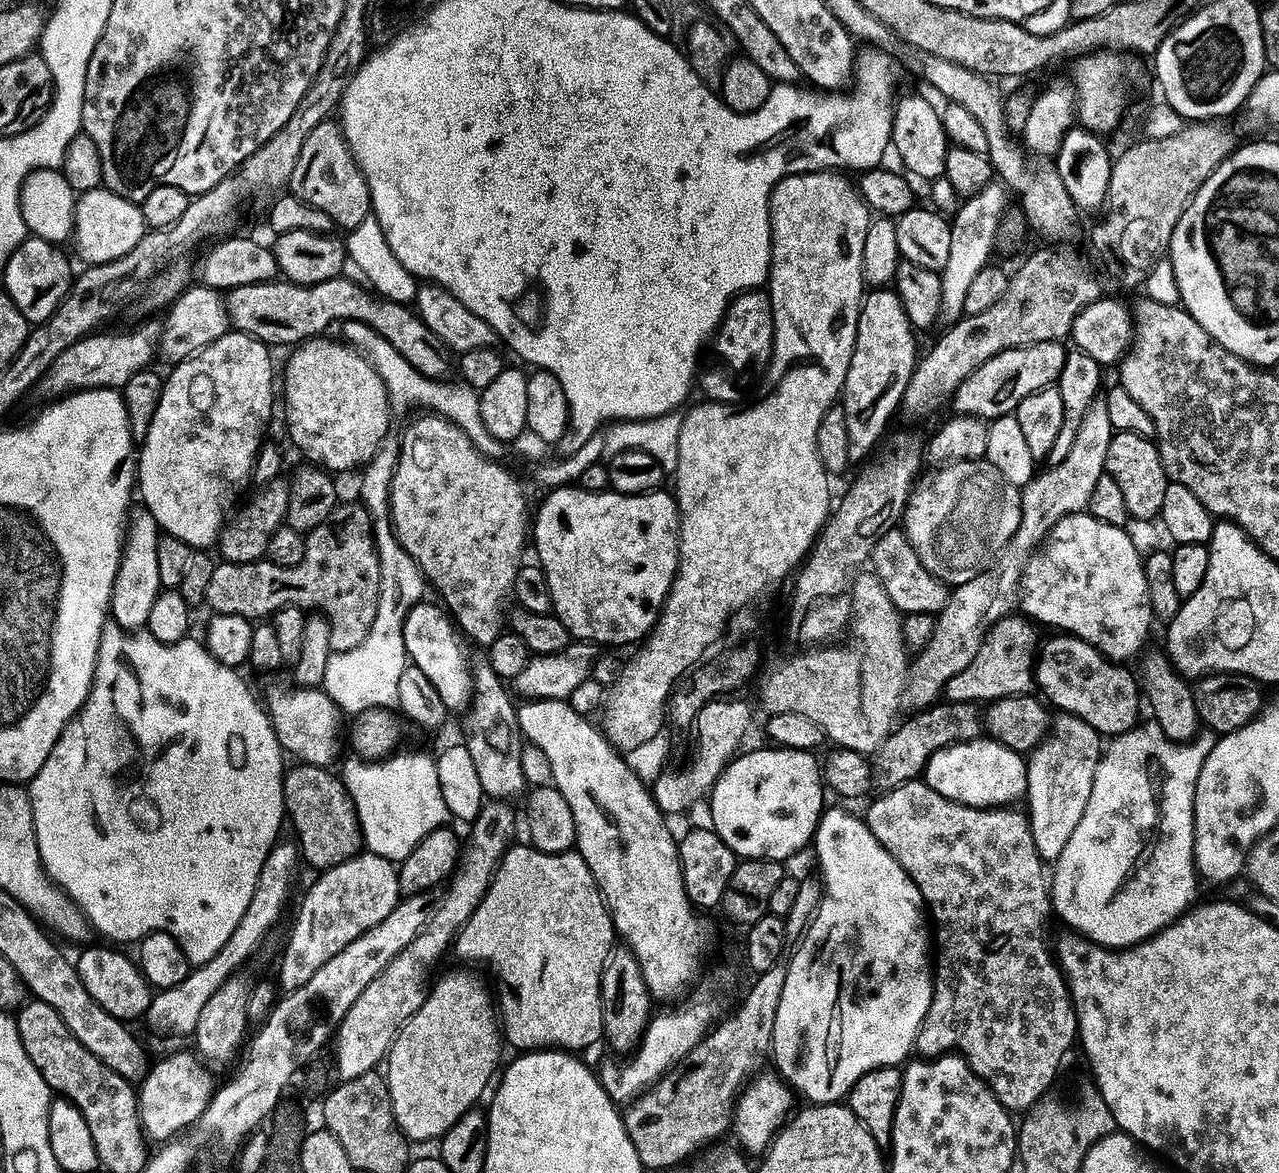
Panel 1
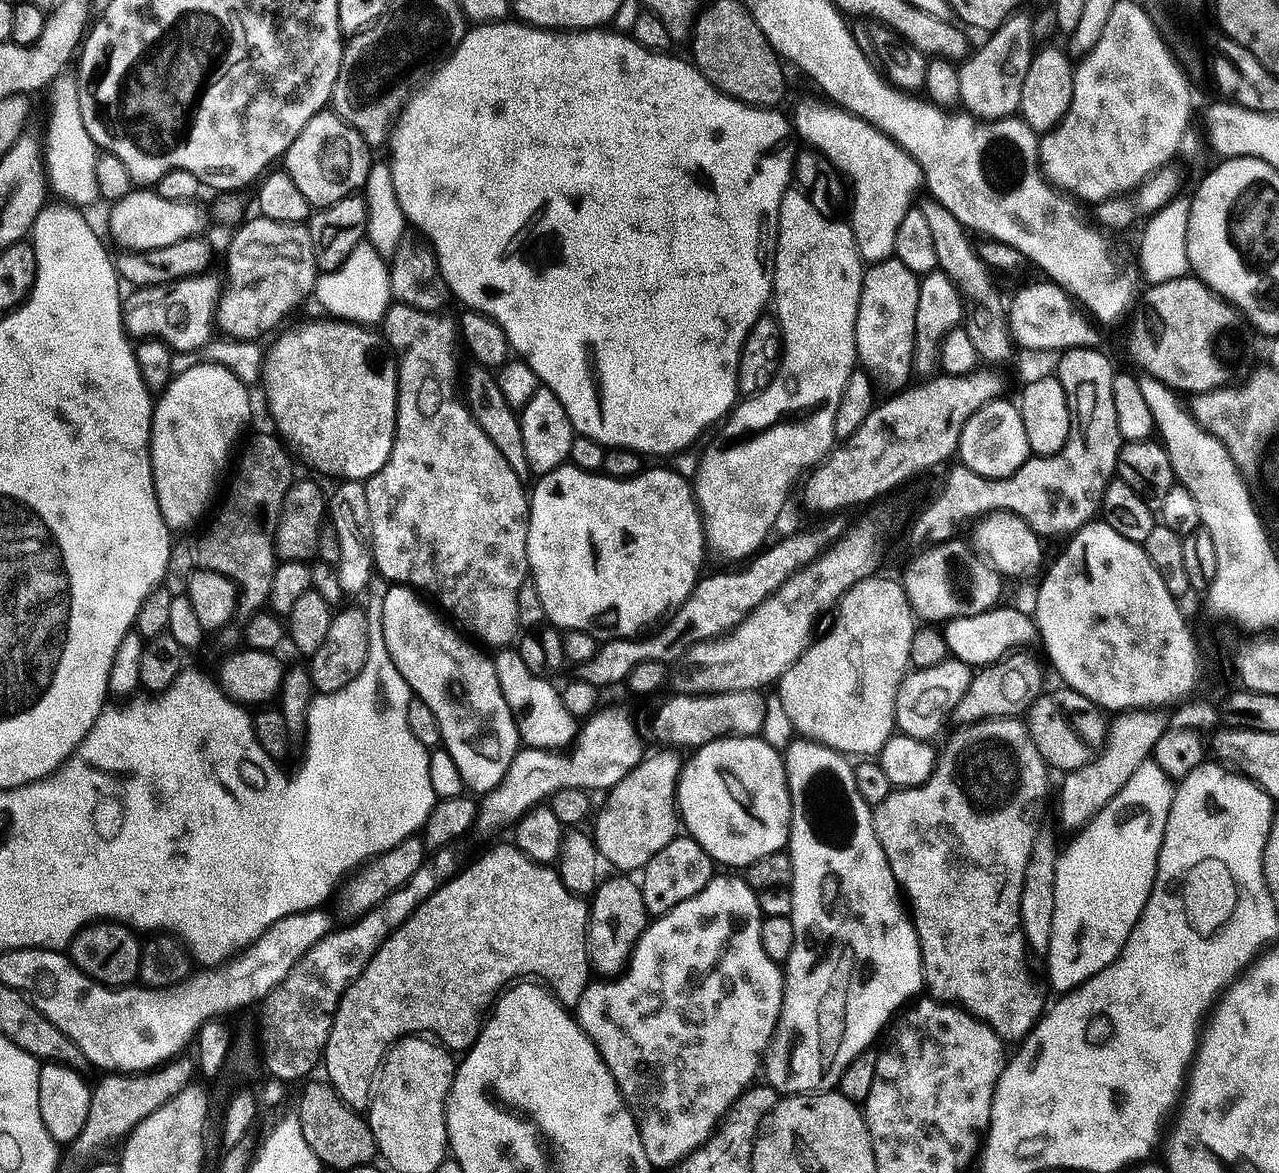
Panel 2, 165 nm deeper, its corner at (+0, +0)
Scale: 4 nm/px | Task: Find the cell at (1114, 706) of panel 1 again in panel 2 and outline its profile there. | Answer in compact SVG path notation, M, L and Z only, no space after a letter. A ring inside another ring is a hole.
M998 606L989 612L982 615L966 618L954 619L945 623L943 627L944 637L947 640L949 653L955 658L967 664L971 668L992 668L999 664L1002 660L1014 652L1027 649L1033 641L1036 642L1039 637L1039 632L1036 628L1036 623L1033 617L1016 608L1004 608Z

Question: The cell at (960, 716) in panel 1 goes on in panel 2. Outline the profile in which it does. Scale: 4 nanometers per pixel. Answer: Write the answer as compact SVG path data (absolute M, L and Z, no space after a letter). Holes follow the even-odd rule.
M1031 651L1014 652L997 664L994 670L980 670L973 675L962 702L954 713L957 725L981 724L987 720L1015 720L1023 717L1045 695L1044 668L1031 656Z

